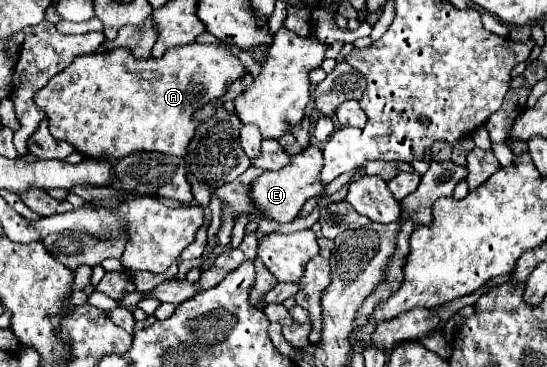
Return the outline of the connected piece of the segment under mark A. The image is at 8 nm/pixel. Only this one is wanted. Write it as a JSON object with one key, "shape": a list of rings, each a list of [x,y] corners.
{"shape":[[[187,44],[187,46],[181,46],[181,48],[169,48],[169,52],[163,56],[163,58],[147,58],[147,60],[135,60],[125,48],[117,48],[113,52],[105,52],[105,54],[85,54],[85,56],[77,56],[73,60],[73,64],[69,68],[65,68],[63,72],[59,72],[55,78],[49,80],[49,84],[39,90],[35,94],[35,104],[47,114],[47,120],[49,120],[49,130],[53,134],[55,140],[65,140],[69,142],[77,152],[81,152],[85,158],[97,158],[97,160],[105,160],[107,156],[111,158],[125,158],[129,154],[135,154],[135,152],[161,152],[161,154],[171,154],[171,156],[179,156],[183,158],[187,154],[187,146],[189,146],[189,140],[193,138],[195,134],[195,124],[191,120],[191,114],[205,102],[213,100],[213,98],[219,98],[225,94],[225,86],[231,82],[231,80],[237,80],[241,74],[245,72],[245,66],[233,56],[229,54],[223,46],[217,46],[217,44]]]}

